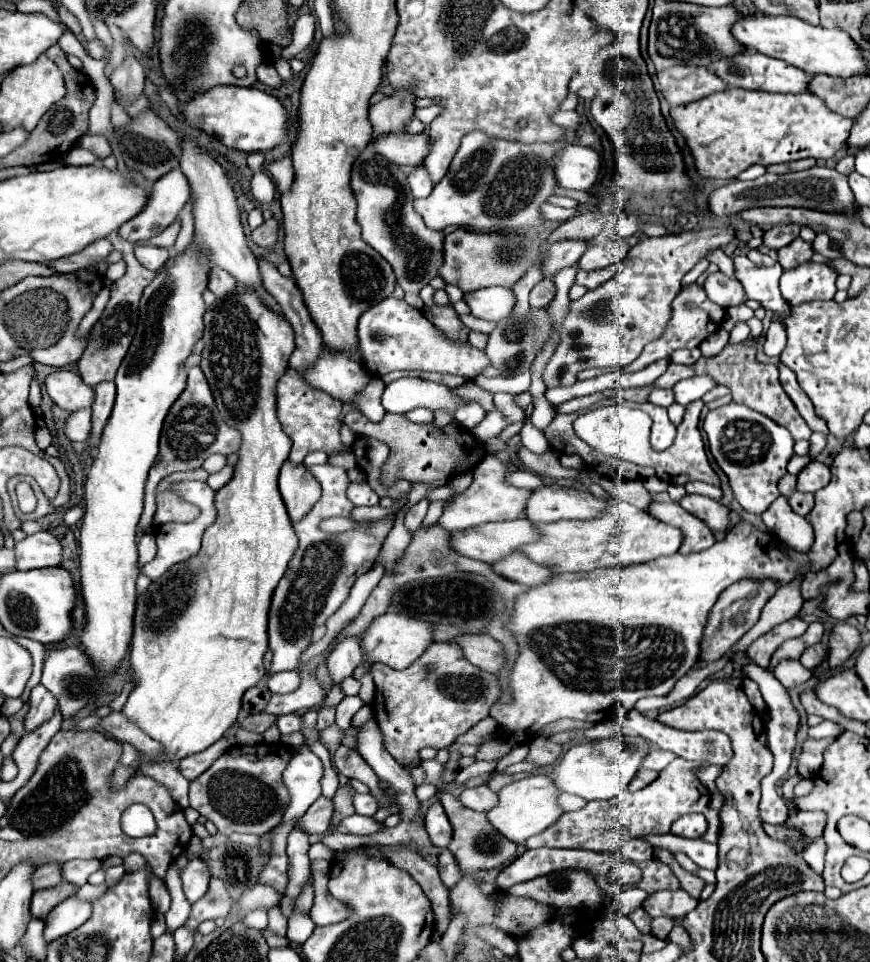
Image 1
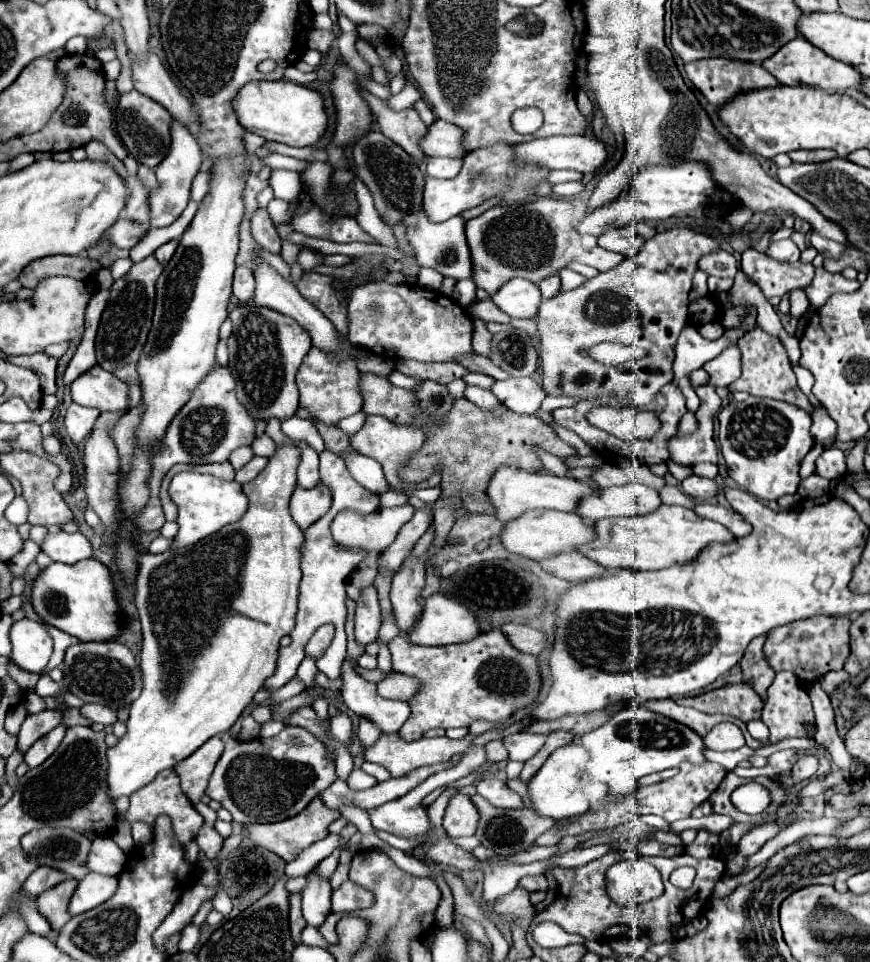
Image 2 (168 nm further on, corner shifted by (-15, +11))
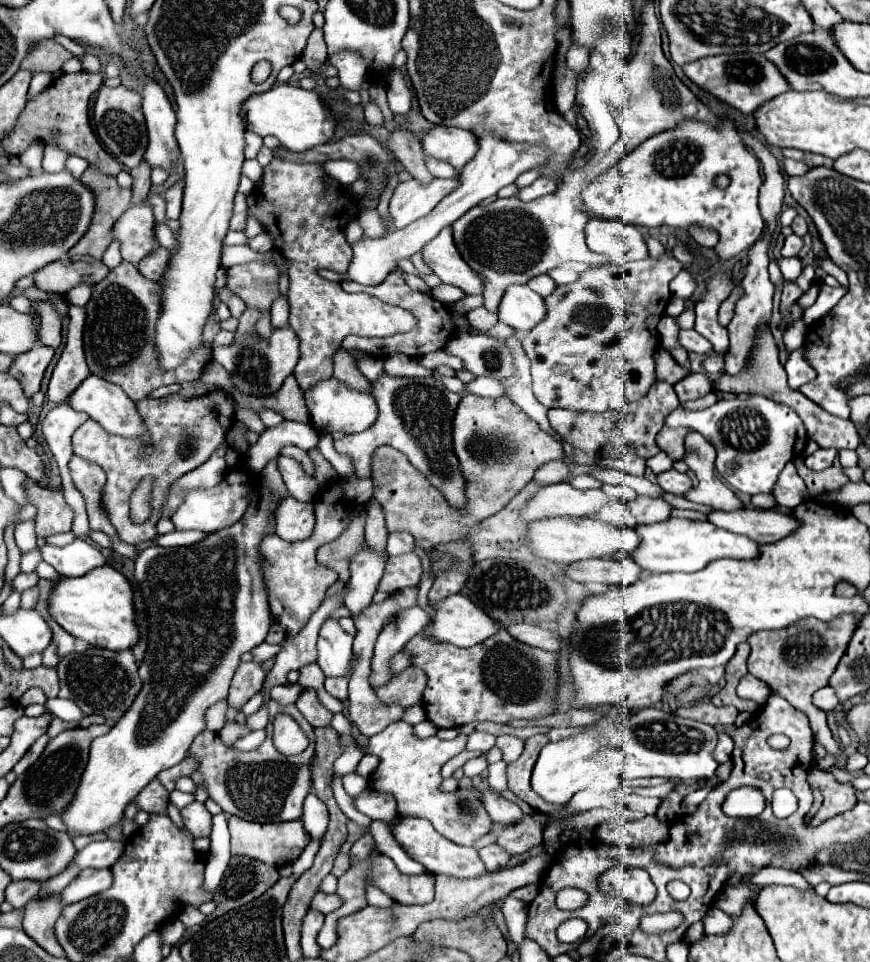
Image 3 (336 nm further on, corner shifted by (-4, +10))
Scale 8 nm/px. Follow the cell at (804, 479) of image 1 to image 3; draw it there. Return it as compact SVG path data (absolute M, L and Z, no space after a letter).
M817 448L813 454L805 458L805 466L811 470L825 470L833 464L835 456L837 456L835 448Z

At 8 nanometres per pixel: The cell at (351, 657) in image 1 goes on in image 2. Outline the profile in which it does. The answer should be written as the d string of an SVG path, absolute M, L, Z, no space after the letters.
M368 587L362 593L362 599L356 603L356 617L354 617L354 637L358 645L366 647L376 641L378 629L380 629L380 605L378 605L378 595L376 587Z

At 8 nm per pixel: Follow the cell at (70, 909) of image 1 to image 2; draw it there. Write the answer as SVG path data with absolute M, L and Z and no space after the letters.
M88 873L76 887L72 899L70 899L70 907L68 913L72 917L82 915L98 905L102 905L104 901L108 901L114 891L118 887L118 877L110 877L110 875L100 875L100 873Z

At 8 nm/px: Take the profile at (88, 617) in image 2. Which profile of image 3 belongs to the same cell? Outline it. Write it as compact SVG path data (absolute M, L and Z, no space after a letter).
M111 566L91 570L81 578L61 578L49 598L53 618L75 638L97 648L129 650L139 642L139 624L133 606L133 586Z

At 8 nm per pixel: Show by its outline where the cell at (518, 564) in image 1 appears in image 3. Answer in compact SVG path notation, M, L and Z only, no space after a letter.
M631 556L625 558L593 558L573 562L565 568L565 574L577 582L601 582L601 584L615 584L615 586L629 586L637 582L643 574L641 566L635 564Z

